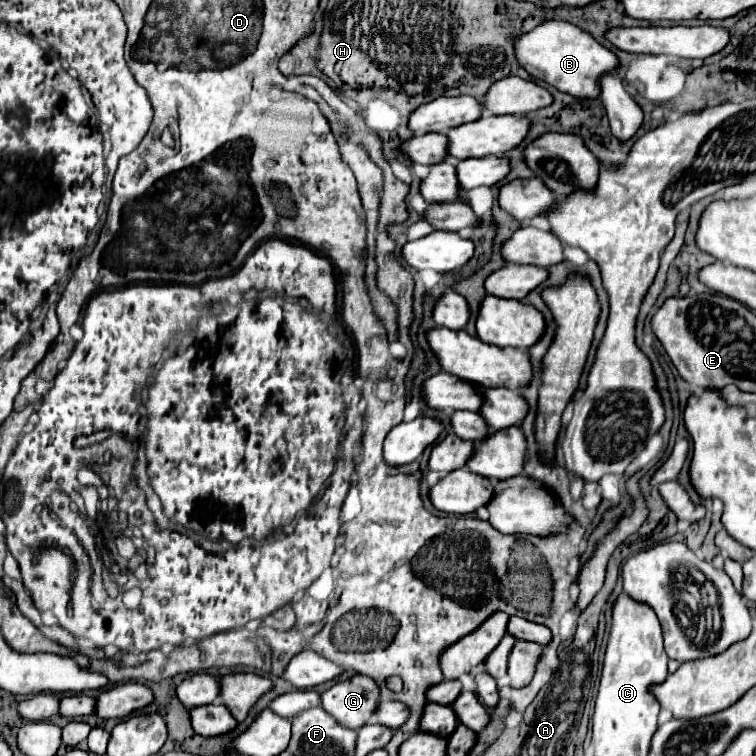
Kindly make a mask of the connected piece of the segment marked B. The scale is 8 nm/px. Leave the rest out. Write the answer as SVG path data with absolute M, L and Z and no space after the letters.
M545 21L533 31L517 37L515 55L531 77L579 99L601 99L601 77L617 71L621 65L617 55L597 43L593 35L565 21Z

